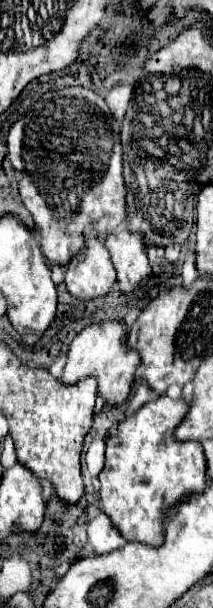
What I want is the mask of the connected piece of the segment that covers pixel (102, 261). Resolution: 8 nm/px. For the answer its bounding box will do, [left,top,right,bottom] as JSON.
[65,230,115,300]

